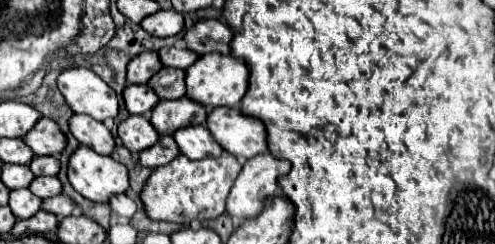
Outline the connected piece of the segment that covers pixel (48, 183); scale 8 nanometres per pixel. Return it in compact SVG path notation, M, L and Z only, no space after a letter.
M40 176L40 178L34 178L34 182L30 184L30 190L32 194L44 200L44 198L58 196L62 192L62 182L56 176Z

